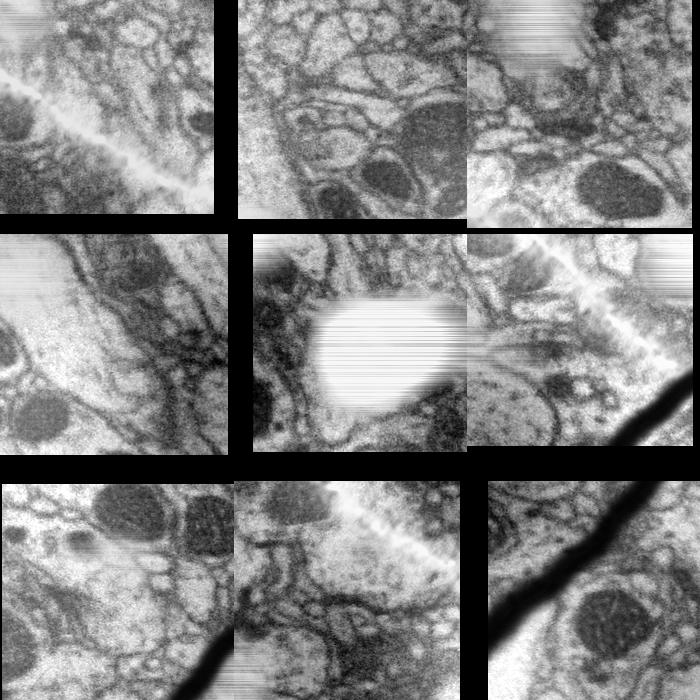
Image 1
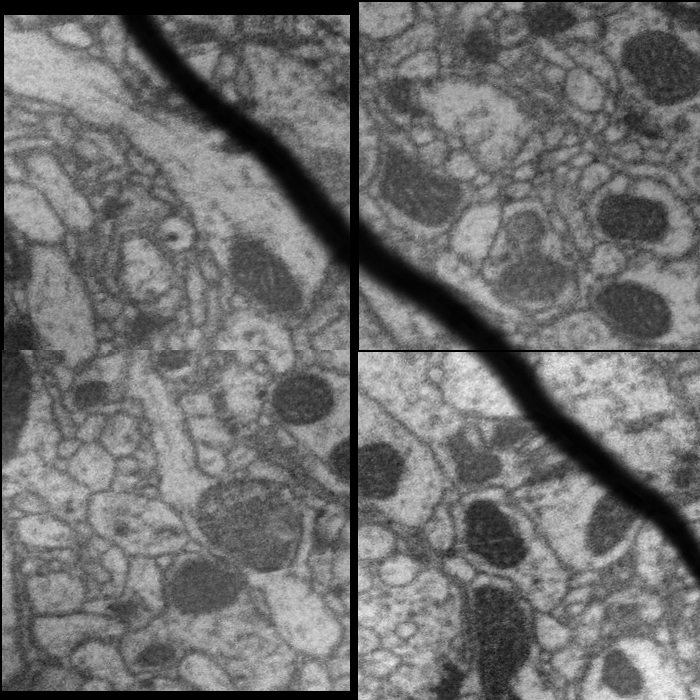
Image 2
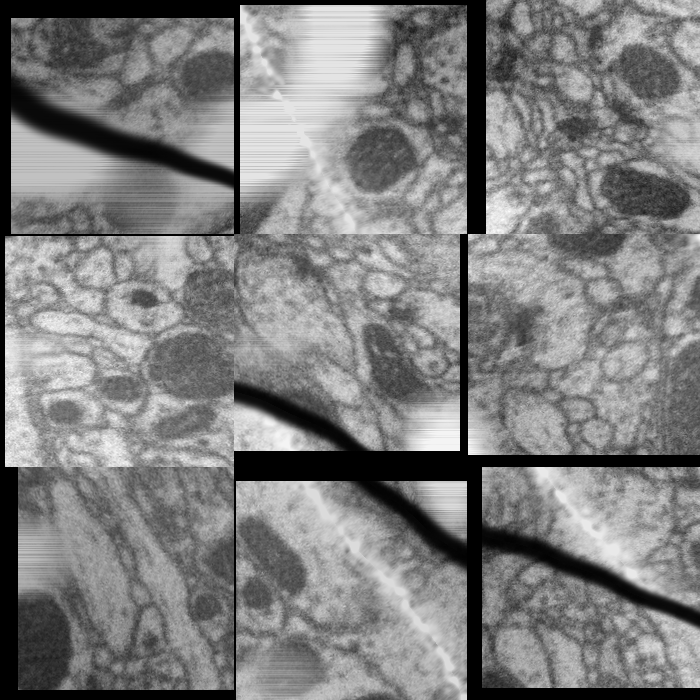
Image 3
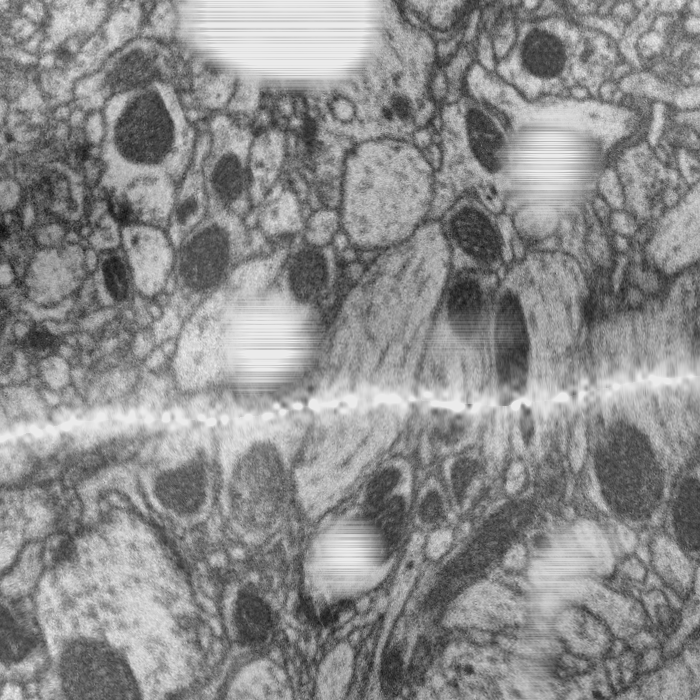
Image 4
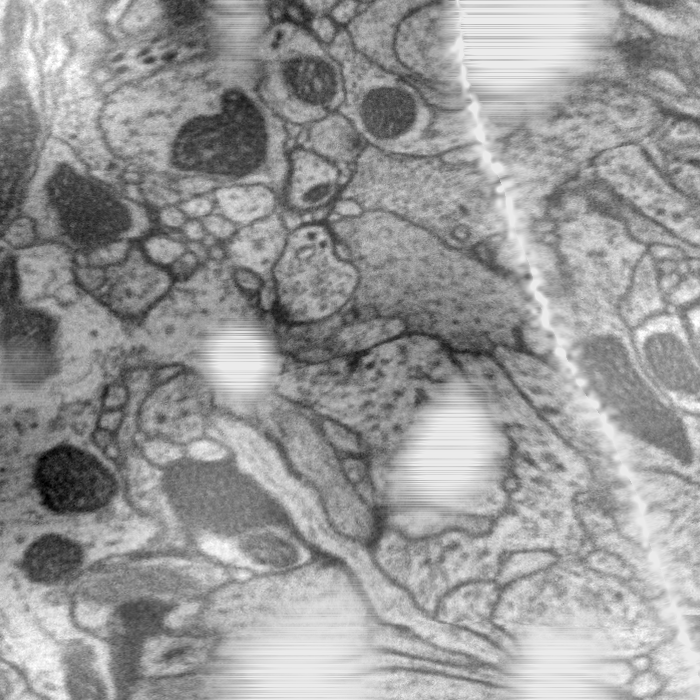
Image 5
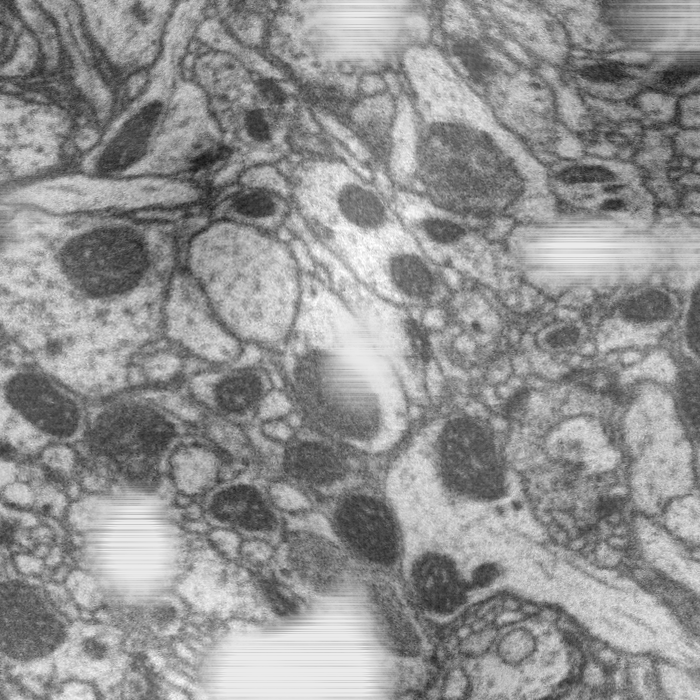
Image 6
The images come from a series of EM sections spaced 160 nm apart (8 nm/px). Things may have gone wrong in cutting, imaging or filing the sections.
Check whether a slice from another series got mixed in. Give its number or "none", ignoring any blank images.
5

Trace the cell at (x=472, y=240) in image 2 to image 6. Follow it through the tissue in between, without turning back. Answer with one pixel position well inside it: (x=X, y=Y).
(x=195, y=469)

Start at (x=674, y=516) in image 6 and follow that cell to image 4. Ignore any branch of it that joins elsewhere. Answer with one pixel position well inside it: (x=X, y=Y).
(x=335, y=672)

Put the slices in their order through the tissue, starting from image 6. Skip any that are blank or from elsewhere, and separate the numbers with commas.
6, 2, 3, 1, 4

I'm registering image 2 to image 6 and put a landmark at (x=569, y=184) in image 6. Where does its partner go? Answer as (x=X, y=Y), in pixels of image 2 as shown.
(x=163, y=527)

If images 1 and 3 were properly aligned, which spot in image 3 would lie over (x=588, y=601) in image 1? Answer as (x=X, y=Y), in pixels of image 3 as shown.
(x=364, y=133)

